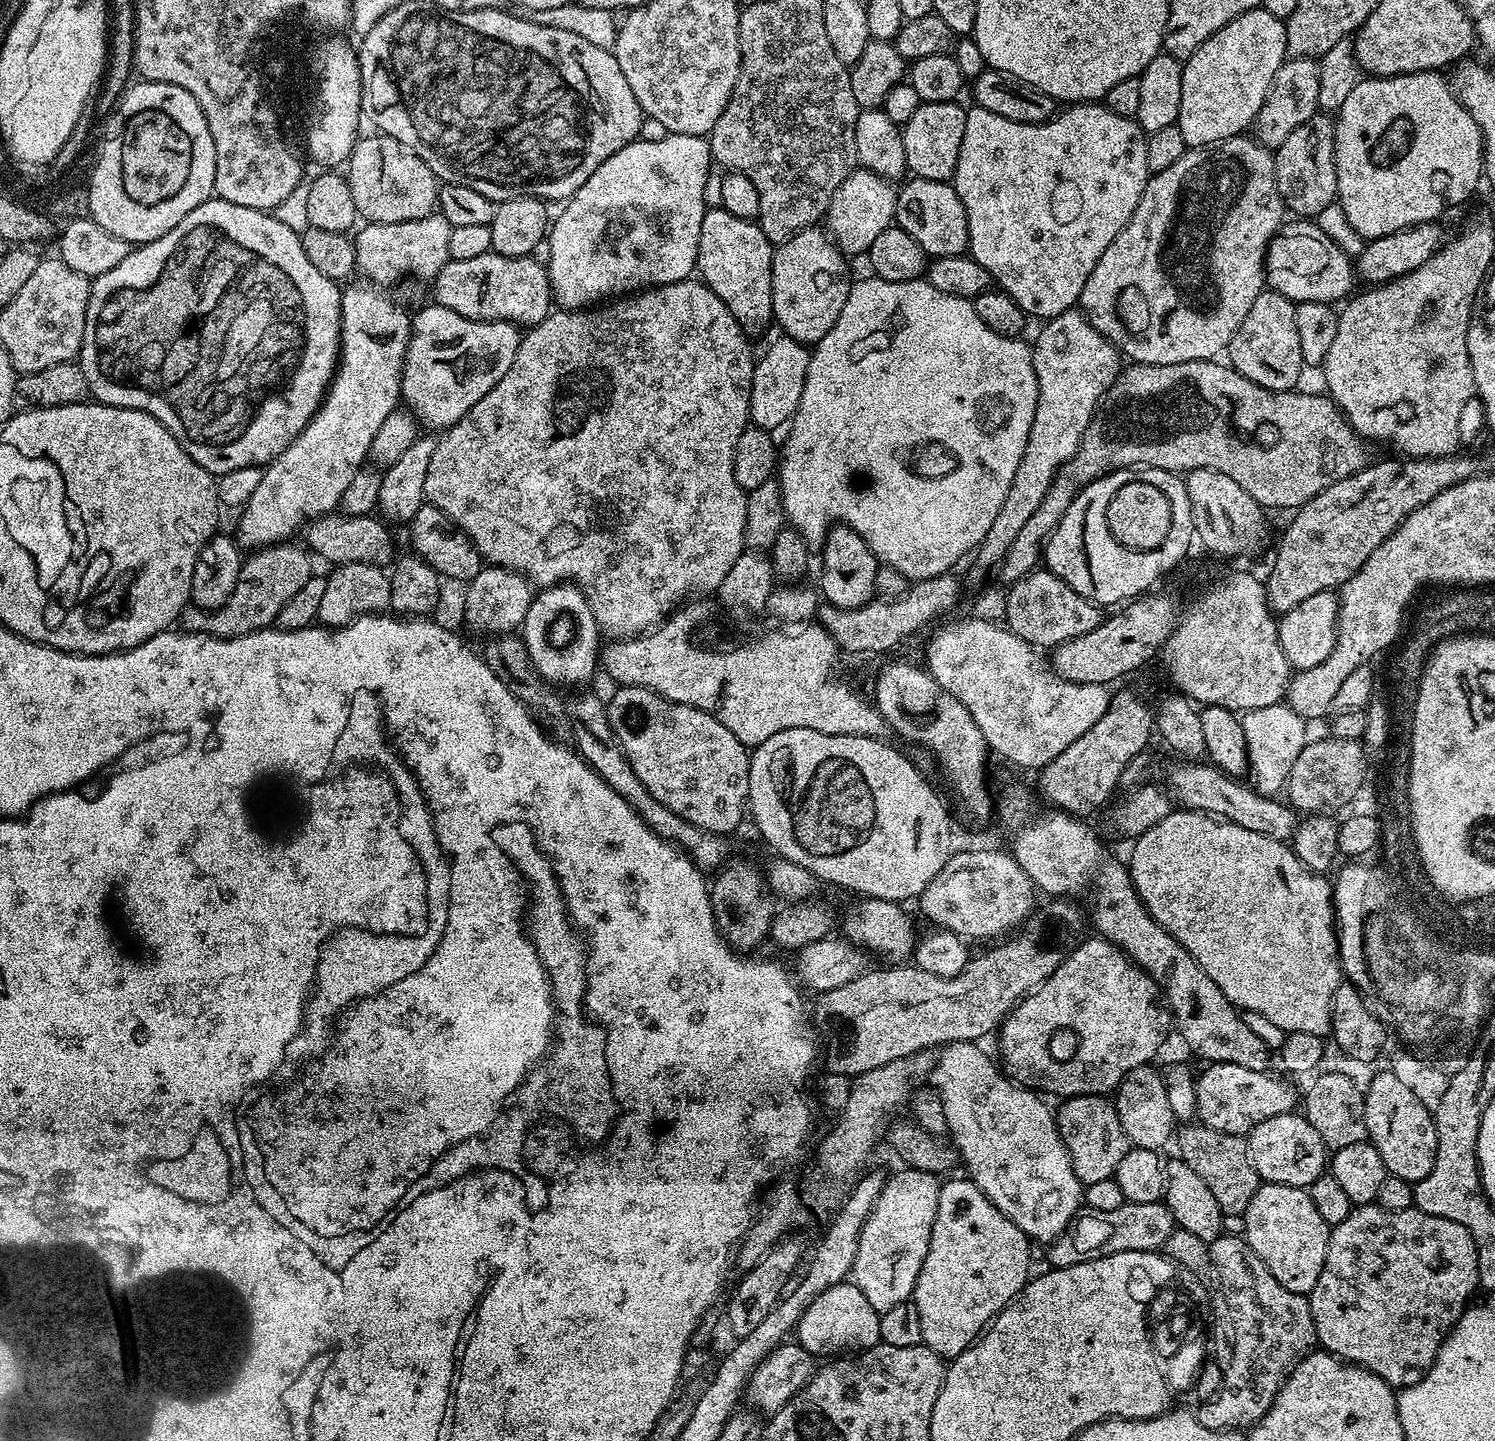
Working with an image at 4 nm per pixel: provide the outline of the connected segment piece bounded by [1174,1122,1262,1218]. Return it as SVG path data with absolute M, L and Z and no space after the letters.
M1188 1122L1181 1128L1174 1136L1174 1144L1180 1147L1179 1159L1184 1160L1186 1166L1206 1182L1206 1186L1210 1186L1210 1194L1214 1194L1214 1202L1218 1202L1225 1217L1243 1217L1246 1206L1250 1206L1250 1198L1254 1198L1262 1183L1248 1160L1247 1139L1207 1128L1199 1122Z

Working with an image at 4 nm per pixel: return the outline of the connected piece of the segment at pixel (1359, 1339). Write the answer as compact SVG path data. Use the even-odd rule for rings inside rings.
M1374 1202L1361 1204L1353 1207L1351 1214L1343 1222L1335 1224L1328 1233L1326 1262L1322 1266L1322 1274L1318 1274L1318 1282L1314 1290L1308 1296L1316 1327L1316 1340L1323 1351L1331 1352L1332 1355L1339 1356L1341 1360L1347 1360L1350 1364L1357 1364L1359 1368L1378 1374L1378 1378L1385 1380L1393 1390L1409 1388L1417 1384L1430 1370L1430 1366L1436 1360L1438 1350L1444 1345L1448 1333L1452 1331L1452 1327L1456 1325L1458 1318L1473 1299L1472 1291L1477 1291L1479 1283L1478 1250L1474 1246L1474 1238L1470 1230L1466 1230L1464 1224L1458 1223L1451 1216L1426 1214L1415 1206L1397 1212L1387 1212Z

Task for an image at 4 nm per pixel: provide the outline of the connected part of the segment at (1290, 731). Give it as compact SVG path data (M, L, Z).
M1284 702L1274 706L1251 708L1250 711L1243 713L1242 723L1248 751L1247 775L1252 776L1251 787L1262 796L1276 796L1283 793L1290 770L1294 762L1298 762L1298 754L1302 754L1304 745L1309 739L1309 725Z

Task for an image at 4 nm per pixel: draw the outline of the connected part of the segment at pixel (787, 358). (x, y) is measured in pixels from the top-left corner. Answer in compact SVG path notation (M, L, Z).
M783 334L764 352L764 357L755 361L756 369L752 375L750 390L749 421L757 428L769 430L783 429L798 410L802 398L802 386L806 382L806 370L810 366L810 352L794 338Z

